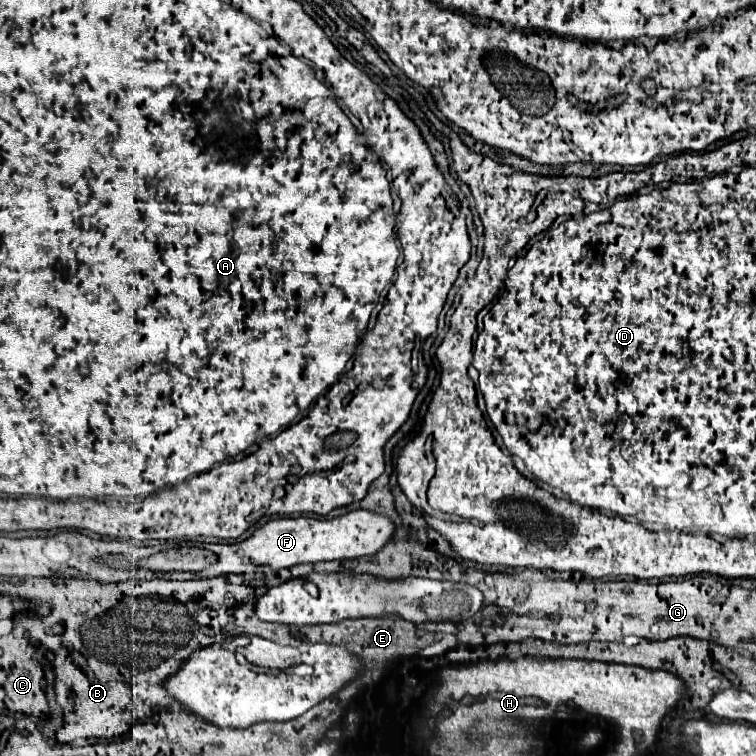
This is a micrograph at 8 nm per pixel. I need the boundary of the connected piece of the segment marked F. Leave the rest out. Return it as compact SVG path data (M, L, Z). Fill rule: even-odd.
M352 510L344 516L336 518L312 518L307 516L277 518L260 526L250 538L238 544L206 544L208 550L218 554L218 562L202 572L192 574L194 580L202 578L218 578L224 574L238 574L242 560L250 558L256 566L270 566L270 570L290 568L302 562L322 562L322 560L354 560L360 556L376 554L392 536L394 524L370 510ZM238 566L238 568L236 568Z

